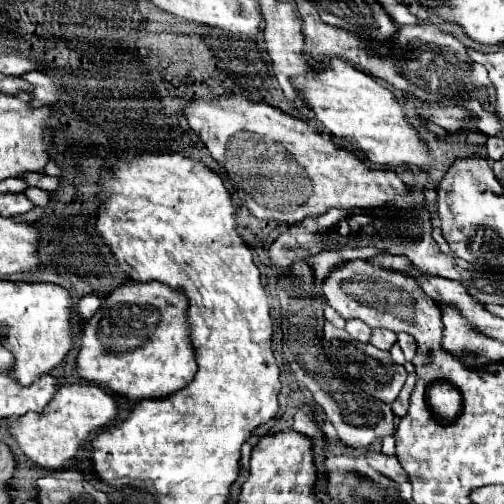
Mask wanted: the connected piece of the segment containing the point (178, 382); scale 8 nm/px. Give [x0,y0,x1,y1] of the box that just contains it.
[76,282,196,400]

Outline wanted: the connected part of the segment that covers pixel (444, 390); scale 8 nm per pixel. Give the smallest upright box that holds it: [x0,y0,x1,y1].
[428,382,462,422]

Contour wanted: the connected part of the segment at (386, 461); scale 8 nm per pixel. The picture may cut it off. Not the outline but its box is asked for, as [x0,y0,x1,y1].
[368,452,410,484]

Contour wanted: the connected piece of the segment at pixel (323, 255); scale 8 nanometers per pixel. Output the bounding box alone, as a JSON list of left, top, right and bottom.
[311,250,344,285]

